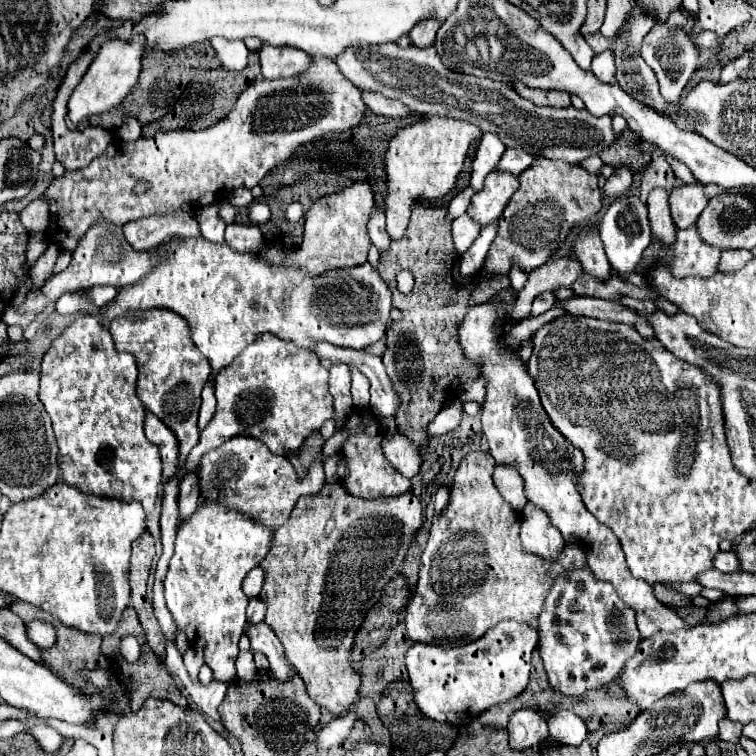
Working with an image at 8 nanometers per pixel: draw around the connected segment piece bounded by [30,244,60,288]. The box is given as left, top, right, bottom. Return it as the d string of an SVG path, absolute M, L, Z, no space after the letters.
M50 244L46 248L46 252L38 258L38 262L32 266L30 276L32 276L32 282L36 288L40 288L46 282L46 278L52 274L52 268L56 264L58 254L60 254L60 248L56 248L56 244Z

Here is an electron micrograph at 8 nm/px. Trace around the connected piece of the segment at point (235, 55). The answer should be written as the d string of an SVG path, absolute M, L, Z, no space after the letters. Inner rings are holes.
M212 38L210 42L212 42L212 46L216 48L216 54L218 54L218 58L220 58L222 66L224 66L226 70L230 70L230 72L240 72L242 68L246 68L246 64L248 64L248 48L244 46L244 42L242 42L242 40ZM218 46L228 46L232 52L222 54L222 52L218 50Z

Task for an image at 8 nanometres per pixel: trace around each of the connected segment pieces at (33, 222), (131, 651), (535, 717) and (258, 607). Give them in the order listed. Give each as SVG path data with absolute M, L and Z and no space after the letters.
M34 198L22 212L20 212L20 222L30 234L40 234L48 230L48 200L38 200Z
M124 636L120 644L120 658L124 658L126 662L136 662L141 652L141 646L134 636Z
M518 710L508 722L508 740L514 750L542 744L549 736L547 721L534 710Z
M254 598L254 600L250 600L250 604L248 604L248 620L252 620L252 622L262 622L264 620L264 612L266 612L266 604L264 602L260 602L258 598Z

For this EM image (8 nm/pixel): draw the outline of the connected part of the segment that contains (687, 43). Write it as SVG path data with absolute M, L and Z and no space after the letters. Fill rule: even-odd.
M656 24L648 32L648 36L644 38L644 44L642 44L642 58L648 62L650 68L654 68L658 78L664 78L662 80L664 82L664 98L668 102L672 100L672 104L678 102L688 80L698 70L698 48L694 46L688 30L686 28L668 28L668 24ZM662 60L664 60L664 68L662 68Z

